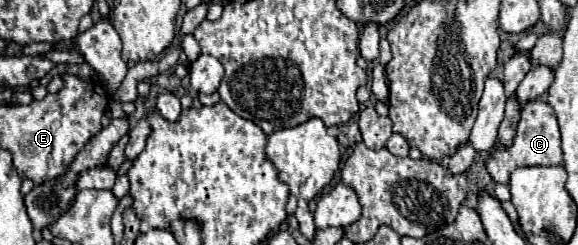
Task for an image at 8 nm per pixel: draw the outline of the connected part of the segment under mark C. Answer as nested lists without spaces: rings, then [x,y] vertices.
[[[542,99],[528,101],[524,105],[524,109],[522,109],[522,119],[518,123],[512,147],[494,149],[494,153],[490,155],[486,165],[488,165],[488,171],[490,171],[492,179],[500,181],[500,183],[508,183],[510,173],[516,167],[522,167],[522,165],[562,165],[560,131],[558,131],[556,115],[552,113],[552,107],[546,101],[542,101]]]

